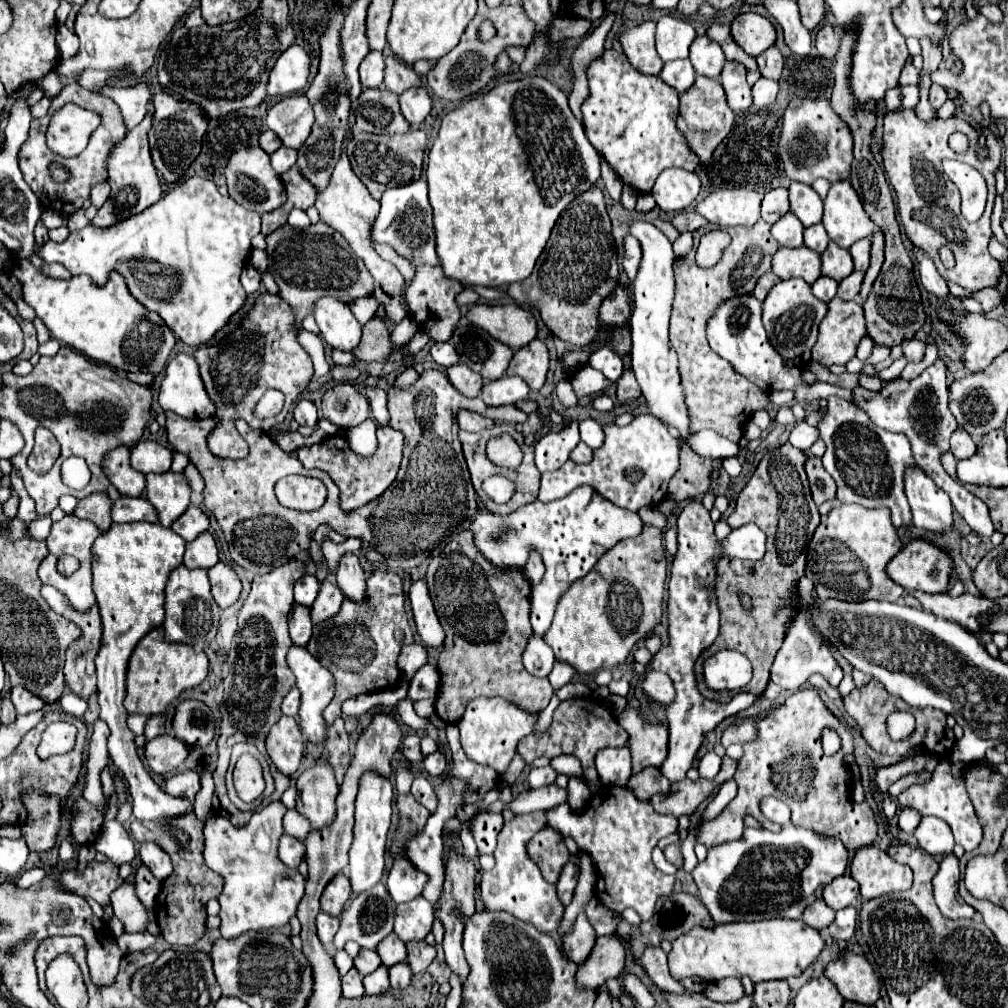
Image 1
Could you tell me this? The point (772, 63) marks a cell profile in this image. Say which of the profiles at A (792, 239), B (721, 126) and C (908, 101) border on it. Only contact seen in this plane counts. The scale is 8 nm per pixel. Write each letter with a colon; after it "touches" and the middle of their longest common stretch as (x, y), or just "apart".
A: apart
B: apart
C: apart

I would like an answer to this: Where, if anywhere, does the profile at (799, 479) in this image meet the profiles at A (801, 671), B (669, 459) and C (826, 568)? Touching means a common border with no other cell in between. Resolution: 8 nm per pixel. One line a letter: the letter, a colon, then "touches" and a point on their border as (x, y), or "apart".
A: touches (774, 657)
B: apart
C: touches (809, 544)

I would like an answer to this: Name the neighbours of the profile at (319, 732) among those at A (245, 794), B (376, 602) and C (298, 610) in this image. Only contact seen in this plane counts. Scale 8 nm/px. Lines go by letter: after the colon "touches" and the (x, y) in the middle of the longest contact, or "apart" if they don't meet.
A: apart
B: touches (334, 680)
C: touches (299, 644)

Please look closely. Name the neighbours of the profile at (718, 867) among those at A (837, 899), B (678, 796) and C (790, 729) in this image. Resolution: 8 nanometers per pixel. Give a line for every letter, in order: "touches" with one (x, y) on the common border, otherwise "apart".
A: touches (831, 881)
B: apart
C: touches (820, 834)

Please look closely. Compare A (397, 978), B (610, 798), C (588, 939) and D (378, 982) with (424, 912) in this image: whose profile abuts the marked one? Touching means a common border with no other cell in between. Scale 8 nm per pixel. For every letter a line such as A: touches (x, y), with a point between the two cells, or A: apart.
A: apart
B: apart
C: apart
D: apart

